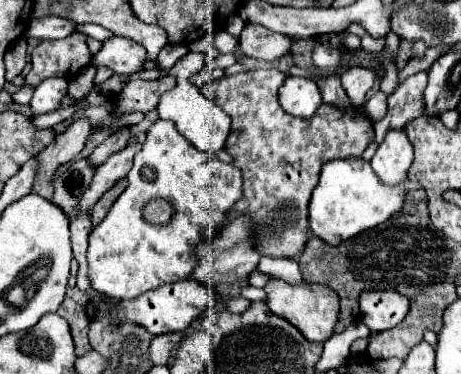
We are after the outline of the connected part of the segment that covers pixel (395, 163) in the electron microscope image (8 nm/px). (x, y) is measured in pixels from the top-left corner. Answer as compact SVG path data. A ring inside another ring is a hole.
M391 130L391 132L385 136L383 144L377 148L377 152L375 152L373 160L371 160L371 166L373 166L375 174L379 176L379 180L381 180L385 186L399 186L401 182L407 180L407 170L409 170L411 162L413 162L413 146L411 146L409 138L405 136L403 130Z

